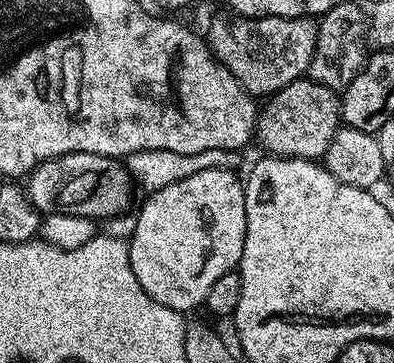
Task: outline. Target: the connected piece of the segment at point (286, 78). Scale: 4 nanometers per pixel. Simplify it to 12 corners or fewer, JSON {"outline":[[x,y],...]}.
{"outline":[[232,18],[209,28],[218,62],[254,98],[308,73],[309,18]]}

